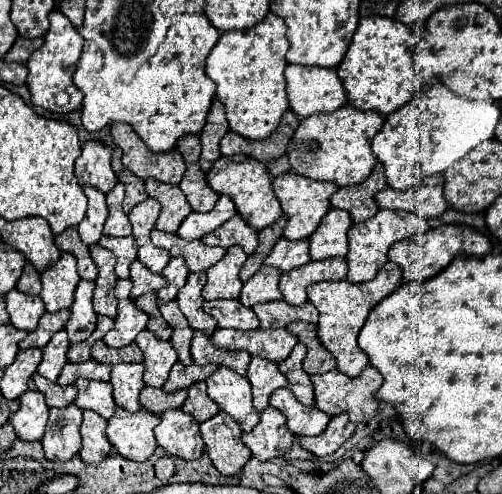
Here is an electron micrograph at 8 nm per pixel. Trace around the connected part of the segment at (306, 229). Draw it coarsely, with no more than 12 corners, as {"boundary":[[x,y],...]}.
{"boundary":[[272,180],[288,240],[306,240],[330,210],[332,182]]}

